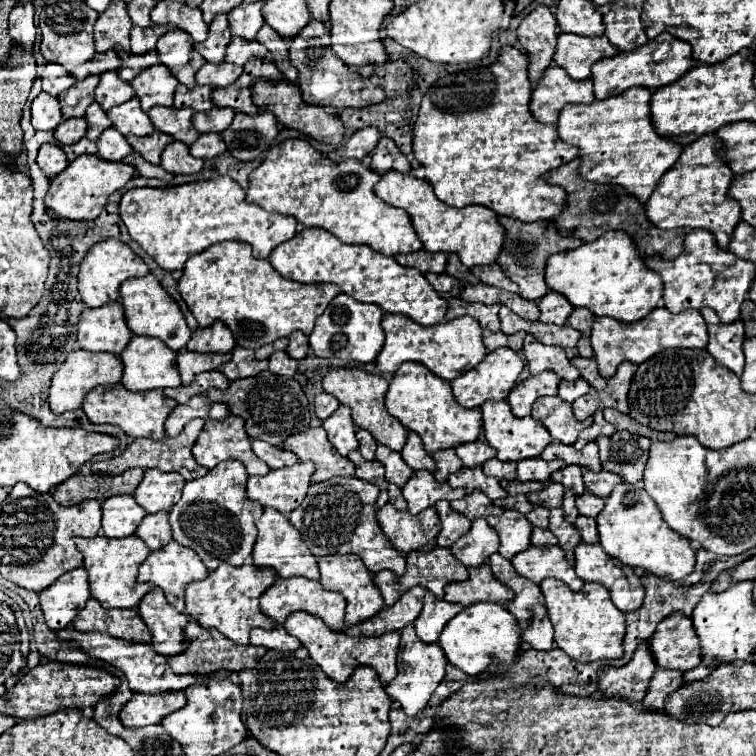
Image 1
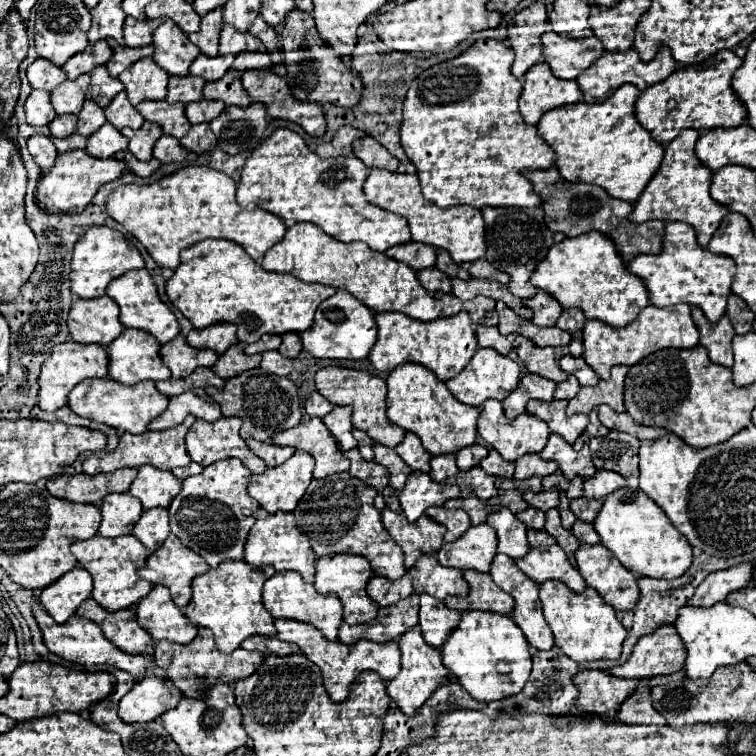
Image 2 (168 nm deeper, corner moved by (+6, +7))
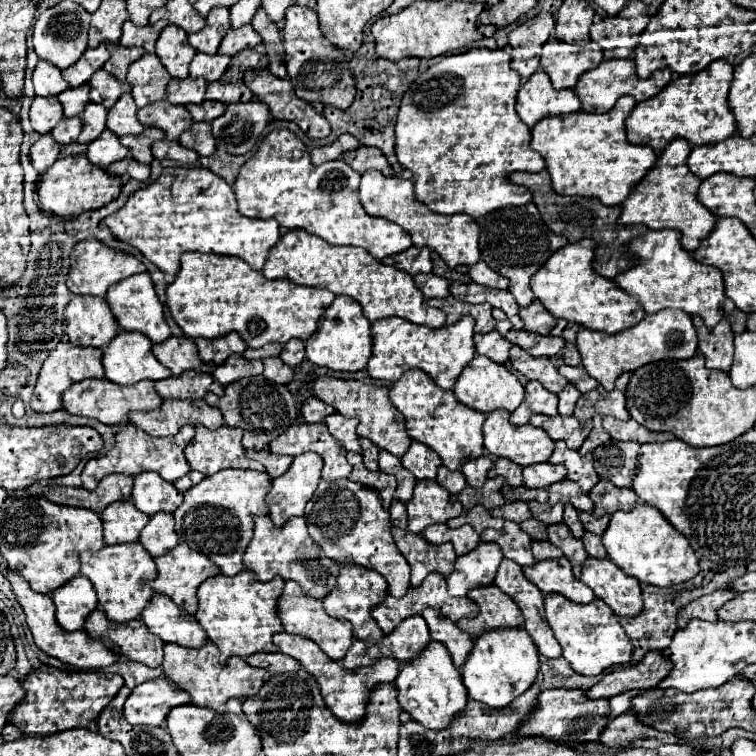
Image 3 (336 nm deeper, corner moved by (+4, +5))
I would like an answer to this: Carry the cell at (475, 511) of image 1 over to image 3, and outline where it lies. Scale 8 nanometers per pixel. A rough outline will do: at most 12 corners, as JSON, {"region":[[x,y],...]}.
{"region":[[482,505],[450,519],[448,527],[472,525],[478,533],[500,529],[502,519],[494,519]]}

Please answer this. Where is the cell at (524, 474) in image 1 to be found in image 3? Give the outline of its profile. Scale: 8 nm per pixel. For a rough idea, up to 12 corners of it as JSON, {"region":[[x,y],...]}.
{"region":[[564,465],[524,467],[528,489],[550,487],[566,477]]}

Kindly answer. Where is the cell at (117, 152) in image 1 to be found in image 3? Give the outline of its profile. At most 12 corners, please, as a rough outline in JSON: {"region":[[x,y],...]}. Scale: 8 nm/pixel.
{"region":[[102,131],[88,145],[88,159],[106,169],[128,157],[120,139]]}

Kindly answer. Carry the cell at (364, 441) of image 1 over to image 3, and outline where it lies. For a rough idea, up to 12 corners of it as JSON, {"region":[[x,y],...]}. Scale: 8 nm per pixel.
{"region":[[368,441],[362,443],[364,465],[370,471],[378,469],[378,453],[380,449]]}

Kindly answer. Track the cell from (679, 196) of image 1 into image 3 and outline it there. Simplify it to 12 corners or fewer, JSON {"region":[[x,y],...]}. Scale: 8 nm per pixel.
{"region":[[674,139],[618,223],[676,229],[692,253],[716,217],[696,199],[690,145]]}

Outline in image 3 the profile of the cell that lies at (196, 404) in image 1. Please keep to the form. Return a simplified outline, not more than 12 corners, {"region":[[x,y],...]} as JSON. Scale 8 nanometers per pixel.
{"region":[[166,399],[160,409],[132,411],[128,423],[152,437],[184,425],[218,429],[222,413],[206,401]]}

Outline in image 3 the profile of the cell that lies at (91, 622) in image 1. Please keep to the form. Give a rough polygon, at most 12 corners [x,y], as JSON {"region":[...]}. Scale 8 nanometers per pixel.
{"region":[[100,609],[84,631],[130,661],[162,665],[164,643],[140,619],[114,623]]}

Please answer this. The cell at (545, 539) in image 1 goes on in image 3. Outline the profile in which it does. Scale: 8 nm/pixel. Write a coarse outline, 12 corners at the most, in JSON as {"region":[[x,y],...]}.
{"region":[[532,541],[536,561],[562,557],[550,541]]}

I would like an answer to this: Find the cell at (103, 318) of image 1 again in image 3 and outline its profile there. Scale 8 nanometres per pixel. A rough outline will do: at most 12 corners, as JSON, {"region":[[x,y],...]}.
{"region":[[72,297],[64,333],[106,347],[118,323],[104,297]]}

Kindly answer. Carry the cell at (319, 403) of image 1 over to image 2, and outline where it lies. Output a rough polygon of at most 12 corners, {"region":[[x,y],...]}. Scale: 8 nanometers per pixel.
{"region":[[318,391],[306,399],[306,413],[310,417],[324,417],[332,411],[328,399]]}

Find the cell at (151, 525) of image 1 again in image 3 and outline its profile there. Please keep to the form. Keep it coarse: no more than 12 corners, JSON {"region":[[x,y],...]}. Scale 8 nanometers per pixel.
{"region":[[170,513],[150,517],[140,543],[152,557],[178,545]]}

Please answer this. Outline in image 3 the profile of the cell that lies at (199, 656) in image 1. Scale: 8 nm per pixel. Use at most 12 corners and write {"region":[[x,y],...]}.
{"region":[[214,643],[164,645],[164,675],[192,703],[224,711],[258,695],[266,671],[219,663]]}

